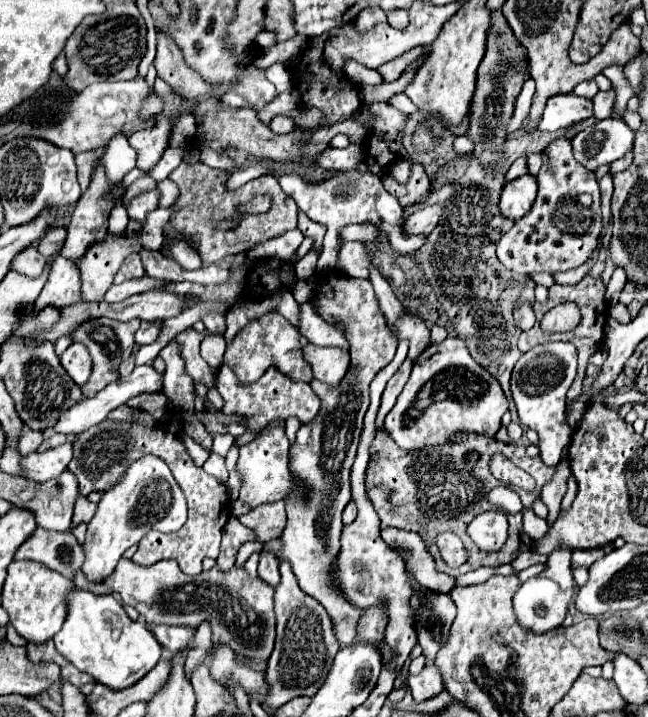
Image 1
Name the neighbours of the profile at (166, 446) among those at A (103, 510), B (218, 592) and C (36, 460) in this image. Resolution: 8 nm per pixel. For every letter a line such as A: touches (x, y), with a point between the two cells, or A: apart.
A: touches (175, 481)
B: touches (164, 559)
C: touches (72, 455)

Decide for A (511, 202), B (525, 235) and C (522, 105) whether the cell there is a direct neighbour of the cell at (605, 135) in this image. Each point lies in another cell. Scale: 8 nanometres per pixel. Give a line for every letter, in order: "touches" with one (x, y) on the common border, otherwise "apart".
A: apart
B: touches (577, 160)
C: apart

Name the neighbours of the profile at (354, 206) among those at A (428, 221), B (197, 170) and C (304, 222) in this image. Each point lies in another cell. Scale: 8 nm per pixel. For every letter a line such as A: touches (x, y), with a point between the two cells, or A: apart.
A: touches (410, 234)
B: touches (287, 194)
C: touches (317, 223)

